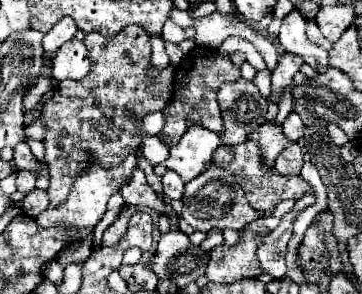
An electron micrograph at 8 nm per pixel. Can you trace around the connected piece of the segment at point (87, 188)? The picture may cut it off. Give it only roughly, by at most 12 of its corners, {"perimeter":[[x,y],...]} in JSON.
{"perimeter":[[135,152],[117,168],[89,164],[69,200],[35,218],[43,228],[79,228],[81,240],[57,256],[85,262],[107,200],[131,182]]}

